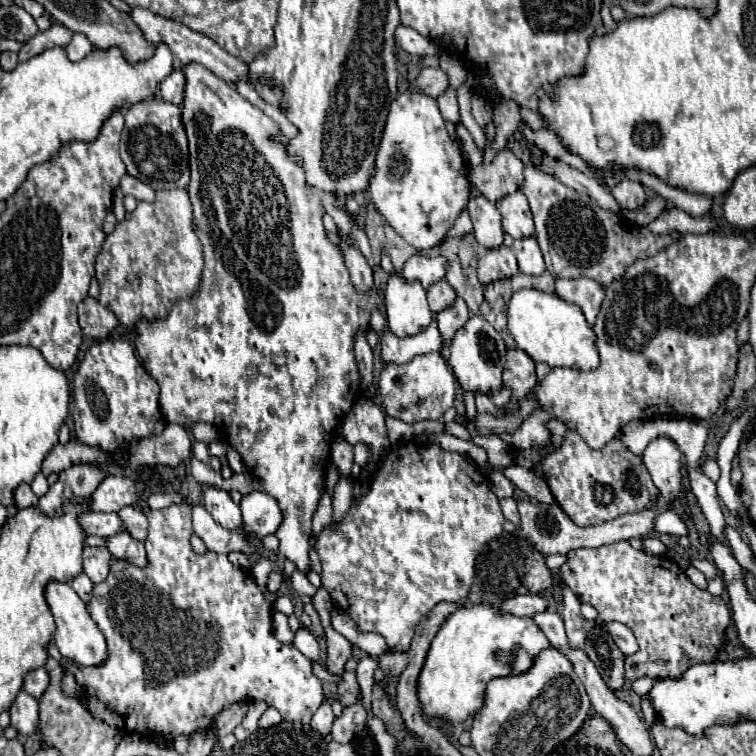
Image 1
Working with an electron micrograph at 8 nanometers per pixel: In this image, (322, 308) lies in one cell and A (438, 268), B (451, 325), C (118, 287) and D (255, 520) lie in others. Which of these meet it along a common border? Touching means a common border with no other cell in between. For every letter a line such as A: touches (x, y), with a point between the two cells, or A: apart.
A: apart
B: apart
C: touches (201, 271)
D: touches (277, 504)

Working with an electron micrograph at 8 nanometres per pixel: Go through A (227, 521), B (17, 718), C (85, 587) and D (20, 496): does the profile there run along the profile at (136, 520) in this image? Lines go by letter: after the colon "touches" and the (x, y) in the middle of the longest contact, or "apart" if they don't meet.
A: apart
B: apart
C: apart
D: apart

